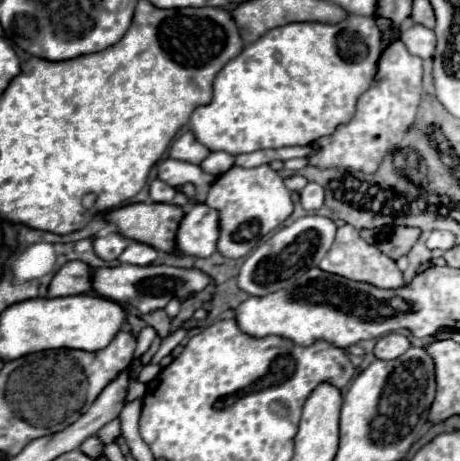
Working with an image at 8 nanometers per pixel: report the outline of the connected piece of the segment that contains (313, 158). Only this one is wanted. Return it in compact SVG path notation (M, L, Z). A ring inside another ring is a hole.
M396 39L394 43L390 43L386 47L386 51L380 59L380 67L378 67L378 73L374 77L374 83L358 99L354 119L348 125L340 125L334 135L314 141L314 145L320 147L320 151L310 155L308 163L316 165L316 167L350 167L350 169L358 169L358 171L364 171L364 173L374 173L378 169L378 165L382 163L382 159L386 157L388 149L398 147L404 133L414 123L414 117L416 117L416 111L418 111L418 105L420 105L420 95L422 95L422 59L408 53L406 45L400 39Z

